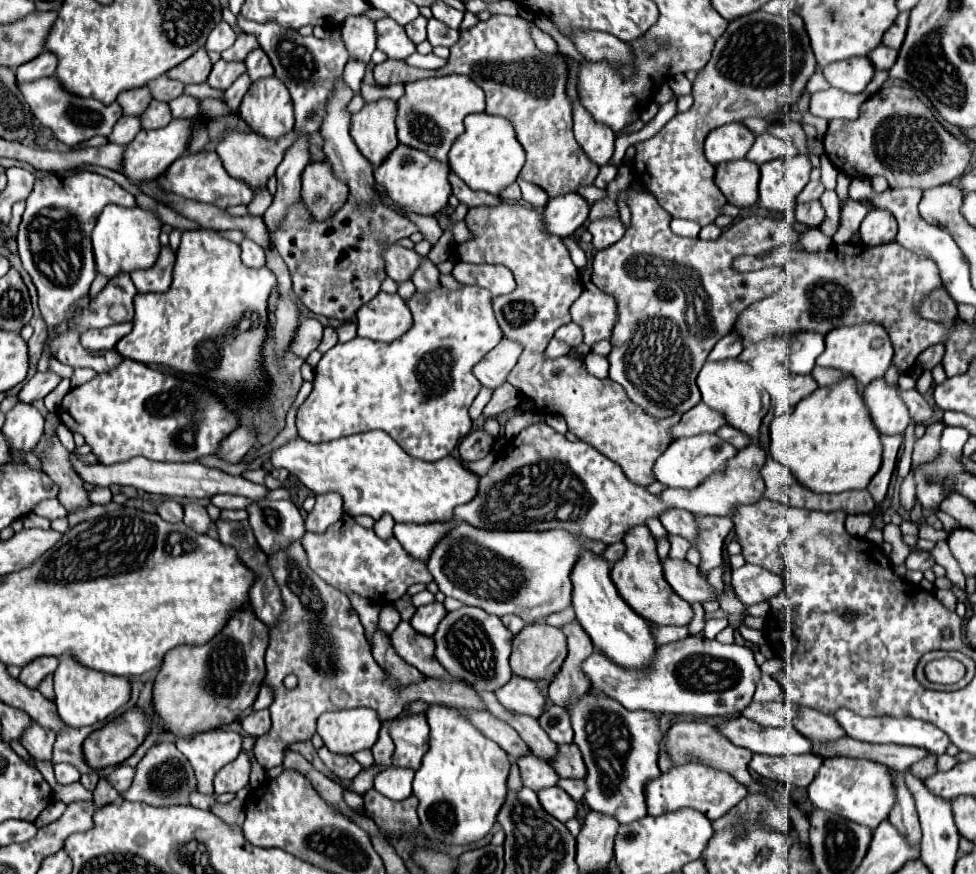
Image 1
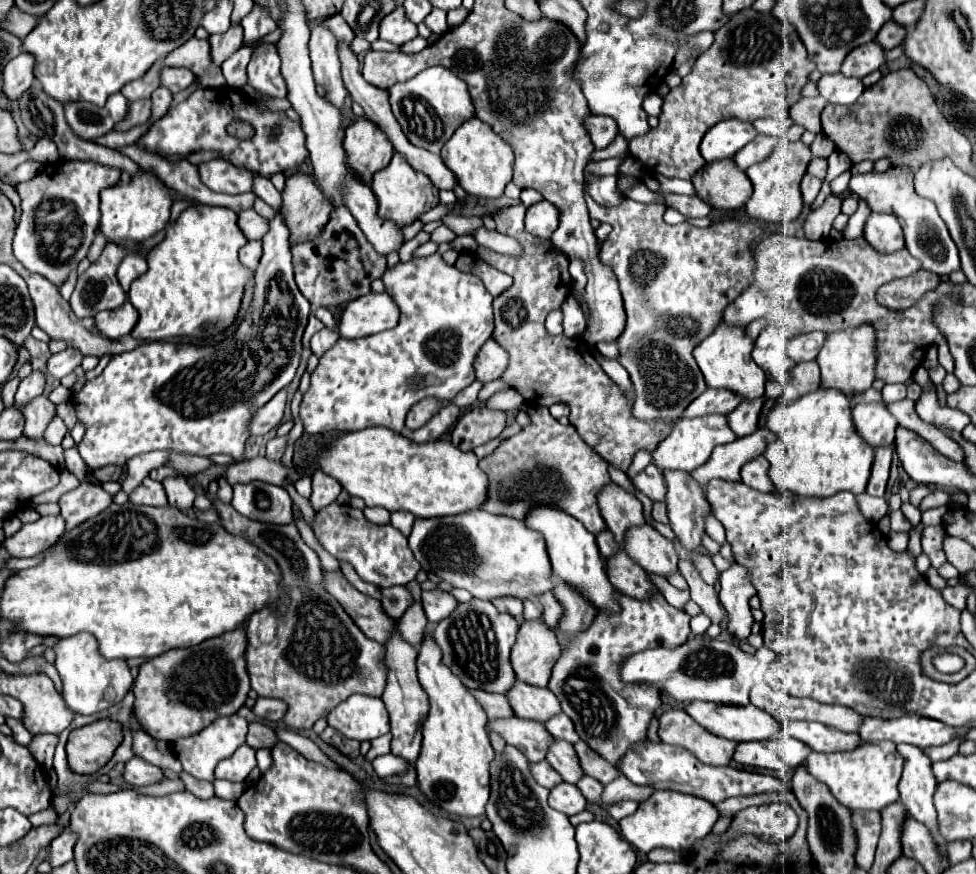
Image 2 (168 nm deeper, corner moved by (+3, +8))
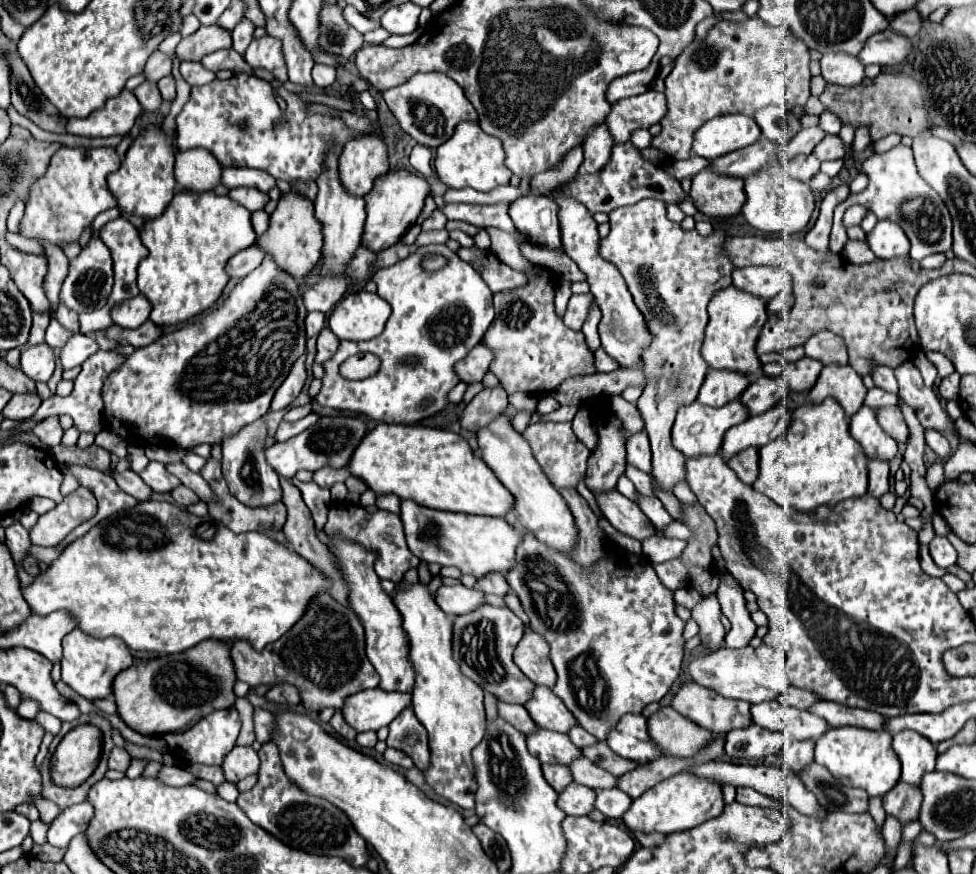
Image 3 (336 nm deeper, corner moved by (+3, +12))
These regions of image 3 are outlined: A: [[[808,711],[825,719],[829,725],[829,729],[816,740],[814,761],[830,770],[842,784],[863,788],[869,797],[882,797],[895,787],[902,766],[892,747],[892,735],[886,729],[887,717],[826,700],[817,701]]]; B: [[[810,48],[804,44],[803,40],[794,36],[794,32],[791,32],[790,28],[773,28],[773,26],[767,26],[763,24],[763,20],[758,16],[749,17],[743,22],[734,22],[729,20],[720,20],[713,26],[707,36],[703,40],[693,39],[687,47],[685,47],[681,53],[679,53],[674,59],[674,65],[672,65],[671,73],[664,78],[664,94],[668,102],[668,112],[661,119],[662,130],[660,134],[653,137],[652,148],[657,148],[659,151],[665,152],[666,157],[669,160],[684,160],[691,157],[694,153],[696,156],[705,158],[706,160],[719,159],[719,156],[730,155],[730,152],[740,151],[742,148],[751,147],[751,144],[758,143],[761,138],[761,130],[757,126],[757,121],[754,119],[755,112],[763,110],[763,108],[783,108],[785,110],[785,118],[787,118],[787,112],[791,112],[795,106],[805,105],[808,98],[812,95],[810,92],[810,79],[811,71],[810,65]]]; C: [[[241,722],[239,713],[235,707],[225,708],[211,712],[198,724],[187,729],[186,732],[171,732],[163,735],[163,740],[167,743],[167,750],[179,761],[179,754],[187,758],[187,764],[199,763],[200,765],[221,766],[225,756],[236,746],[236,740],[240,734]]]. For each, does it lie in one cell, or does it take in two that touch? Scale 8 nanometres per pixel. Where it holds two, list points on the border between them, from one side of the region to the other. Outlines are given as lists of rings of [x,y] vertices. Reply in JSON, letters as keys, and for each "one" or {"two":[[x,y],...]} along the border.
{"A":{"two":[[829,727],[853,725],[867,729],[885,729]]},"B":{"two":[[753,117],[735,112],[721,114],[708,119],[693,134],[692,152]]},"C":"one"}

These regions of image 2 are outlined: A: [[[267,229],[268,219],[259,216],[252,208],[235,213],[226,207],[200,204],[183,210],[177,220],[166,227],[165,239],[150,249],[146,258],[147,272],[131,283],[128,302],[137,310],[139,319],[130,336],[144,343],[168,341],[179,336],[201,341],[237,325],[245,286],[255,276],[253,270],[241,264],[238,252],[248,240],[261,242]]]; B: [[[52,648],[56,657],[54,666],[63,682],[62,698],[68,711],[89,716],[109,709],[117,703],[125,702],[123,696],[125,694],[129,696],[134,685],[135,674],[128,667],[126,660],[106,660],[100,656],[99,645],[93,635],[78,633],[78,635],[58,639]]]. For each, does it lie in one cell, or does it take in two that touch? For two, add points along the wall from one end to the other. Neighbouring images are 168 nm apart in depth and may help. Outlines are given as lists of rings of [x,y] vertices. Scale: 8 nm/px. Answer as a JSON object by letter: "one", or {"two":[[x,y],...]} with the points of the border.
{"A":{"two":[[237,213],[236,224],[247,241]]},"B":"one"}

